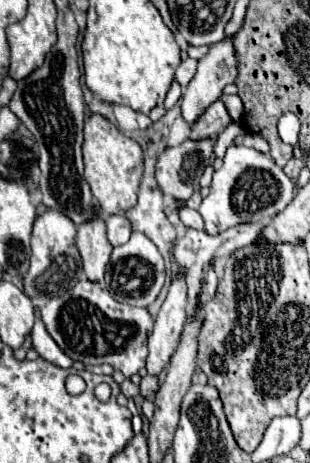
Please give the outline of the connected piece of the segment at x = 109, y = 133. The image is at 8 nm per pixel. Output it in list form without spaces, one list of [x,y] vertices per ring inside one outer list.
[[[90,115],[84,123],[84,167],[86,167],[86,181],[92,189],[92,195],[100,203],[102,211],[106,215],[124,213],[136,205],[138,185],[142,181],[144,173],[144,153],[140,145],[118,131],[116,125],[112,125],[102,115]]]

